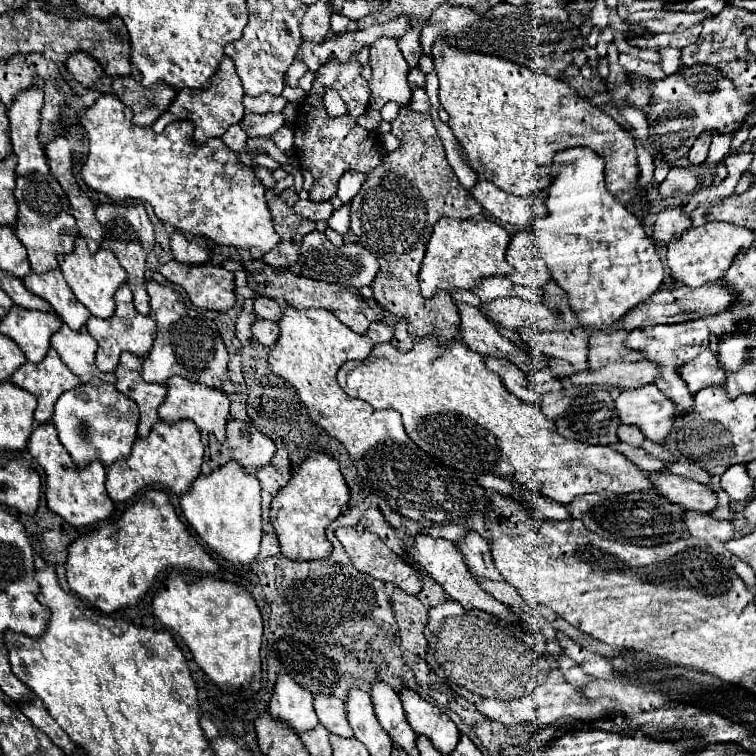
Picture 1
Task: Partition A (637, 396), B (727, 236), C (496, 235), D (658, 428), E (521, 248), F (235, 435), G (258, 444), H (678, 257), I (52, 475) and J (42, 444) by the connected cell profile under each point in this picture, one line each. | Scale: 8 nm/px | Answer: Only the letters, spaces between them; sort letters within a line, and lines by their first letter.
A D
B H
C
E
F G
I J

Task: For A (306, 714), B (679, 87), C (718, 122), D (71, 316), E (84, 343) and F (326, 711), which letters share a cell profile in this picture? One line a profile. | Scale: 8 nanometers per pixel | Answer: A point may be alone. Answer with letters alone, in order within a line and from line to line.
A
B C
D
E
F

